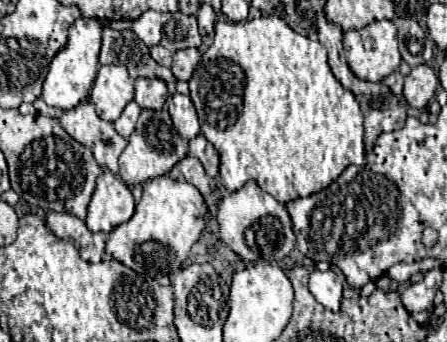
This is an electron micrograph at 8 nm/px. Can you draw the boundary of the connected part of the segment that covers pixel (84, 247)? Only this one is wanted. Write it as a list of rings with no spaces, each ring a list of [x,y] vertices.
[[[50,212],[46,216],[46,224],[58,238],[72,242],[84,260],[88,262],[102,260],[102,248],[96,244],[96,234],[90,232],[86,224],[78,220],[74,214]]]

